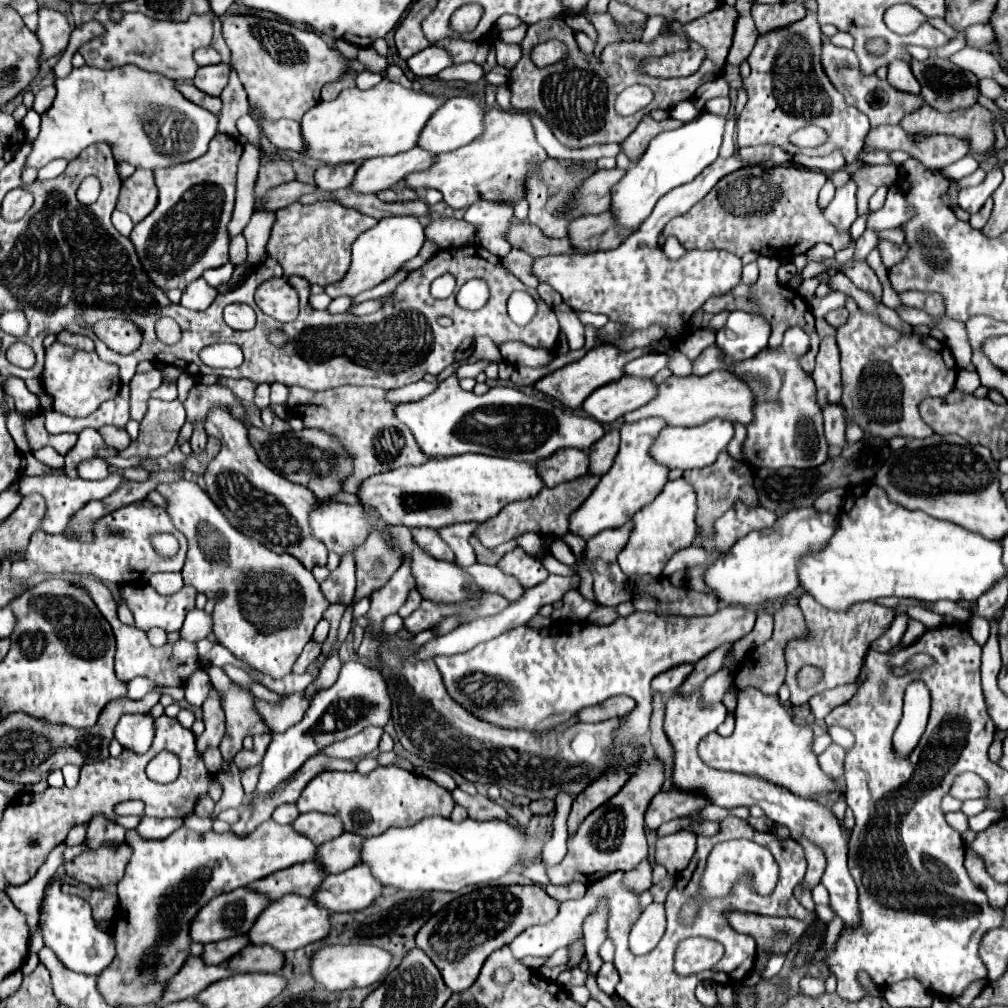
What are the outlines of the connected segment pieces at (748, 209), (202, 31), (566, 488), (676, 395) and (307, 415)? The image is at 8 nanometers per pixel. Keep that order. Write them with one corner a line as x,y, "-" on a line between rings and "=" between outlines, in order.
792,165
738,169
736,173
722,177
712,193
688,213
674,217
664,227
664,235
676,235
686,249
724,249
738,257
754,251
758,255
776,257
778,261
788,261
794,255
806,253
820,241
832,245
834,251
840,251
850,243
850,233
836,231
818,209
818,191
824,181
824,173
=
102,5
94,15
106,31
78,47
78,53
86,59
86,65
114,69
124,63
132,63
140,69
162,73
174,81
194,79
199,66
193,59
193,53
198,47
208,47
212,41
212,23
216,17
212,11
206,15
192,15
188,21
152,21
142,13
126,13
120,23
110,21
108,11
110,7
=
584,475
584,477
578,477
574,481
560,483
552,489
544,487
544,489
540,489
540,493
536,497
530,497
528,501
512,501
512,505
506,505
498,517
492,517
492,521
484,521
484,525
480,525
474,531
474,537
478,537
484,543
484,547
488,547
488,549
492,549
500,543
506,543
510,539
516,539
516,535
526,533
526,531
536,531
540,535
560,537
568,531
570,513
574,509
578,509
580,503
584,503
588,499
588,495
596,487
596,483
598,483
598,477
=
712,371
702,377
672,375
664,383
660,383
660,393
644,407
628,413
624,417
624,423
636,423
648,417
662,417
670,427
696,427
714,417
720,417
720,419
740,421
742,425
748,425
752,421
752,407
754,407
754,395
750,387
728,371
=
342,385
336,389
328,389
328,391
308,391
308,389
300,389
300,387
288,387
288,401
286,401
286,409
290,415
296,415
304,421
306,429
320,429
336,439
340,439
340,443
348,449
348,455
352,457
352,465
354,471
350,477
346,477
342,481
342,489
346,493
356,493
358,485
376,473
384,473
402,465
418,465
418,463
426,463
432,457
424,457
424,453
420,453
420,447
416,445
416,439
412,439
410,429
400,423
396,419
396,409
398,403
388,401
386,399
386,391
384,389
376,389
376,387
358,387
358,385

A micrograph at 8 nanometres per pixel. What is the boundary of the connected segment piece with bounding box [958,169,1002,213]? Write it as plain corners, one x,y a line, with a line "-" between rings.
1000,169
988,171
986,179
980,185
962,189
958,193
958,207
962,207
968,213
976,213
1000,183
1002,183
1002,171

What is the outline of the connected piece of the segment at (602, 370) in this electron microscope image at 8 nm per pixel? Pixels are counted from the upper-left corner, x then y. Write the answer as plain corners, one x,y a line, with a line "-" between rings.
596,345
596,347
592,347
580,361
568,363
568,365
556,369
556,371
544,375
540,381
534,383
534,387
536,387
538,391
542,391
544,395
558,399
564,407
576,409
576,407
582,405
582,401
584,401
592,391
596,391
598,387
602,387
602,385
606,385
606,383
612,383
612,381
620,379
620,377
624,375
624,371
622,371
624,365
626,365
628,361
644,355
644,353
646,353
646,349
634,349
634,351
630,351
630,353
624,353
624,351
618,351
618,349
612,347
612,345

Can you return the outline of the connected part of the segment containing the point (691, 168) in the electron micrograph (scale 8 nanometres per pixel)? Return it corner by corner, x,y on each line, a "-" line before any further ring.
702,113
696,121
690,121
676,131
666,131
654,137
642,155
642,159
626,171
626,175
610,191
612,205
610,213
624,229
638,229
644,219
652,213
656,201
666,195
670,189
694,181
710,163
716,161
722,135
724,135
726,117
714,113

